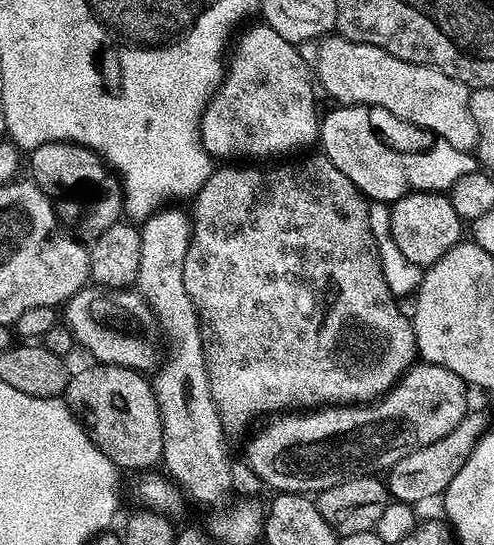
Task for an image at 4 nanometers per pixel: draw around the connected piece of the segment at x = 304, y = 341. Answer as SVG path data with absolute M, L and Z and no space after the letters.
M323 154L317 156L308 156L305 160L296 160L293 164L284 164L288 162L276 162L273 168L264 168L268 166L220 166L217 167L206 178L204 185L200 187L194 199L191 201L190 215L192 217L192 237L190 238L190 246L186 250L186 262L184 263L184 281L186 282L186 294L190 294L190 298L196 307L196 313L200 315L200 333L204 339L204 361L208 364L208 377L210 378L210 386L212 387L212 397L216 403L216 407L220 411L221 417L225 421L244 420L247 416L256 416L259 412L270 412L274 408L276 410L284 410L289 406L316 406L321 402L371 402L382 396L397 380L412 367L417 359L416 351L416 335L412 329L412 321L407 315L400 313L397 299L392 295L383 278L382 266L379 262L378 246L375 244L374 234L371 233L370 223L368 219L369 201L364 193L358 191L354 186L354 182L350 182L350 178L346 178L346 174L342 174L342 170L338 170L338 166L334 166L334 162L330 162L328 157Z

